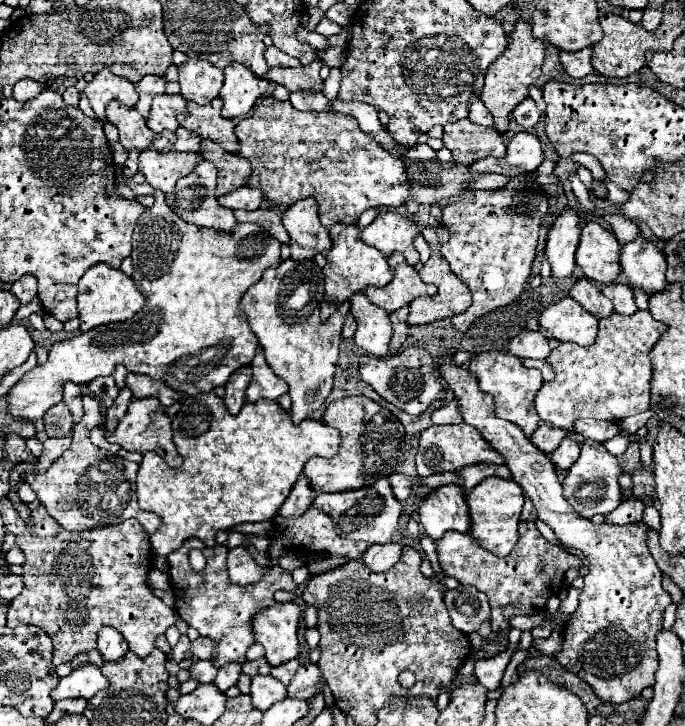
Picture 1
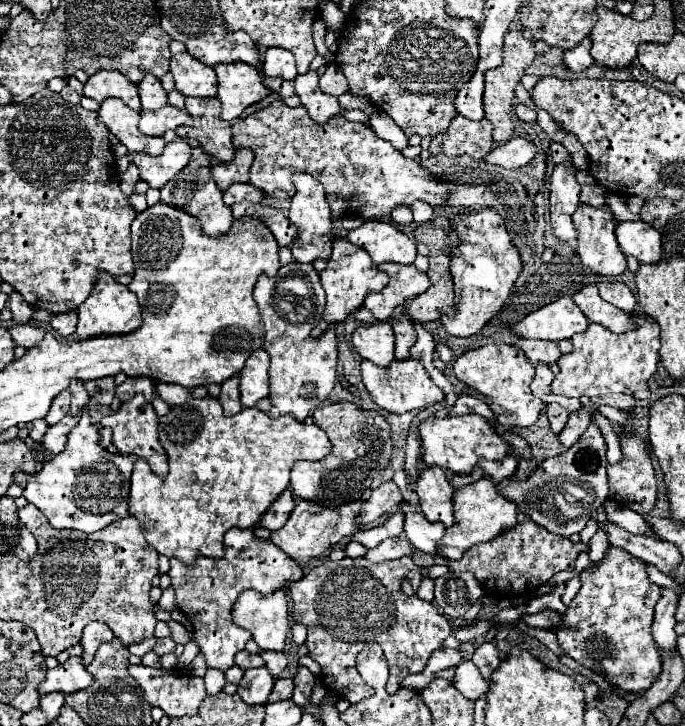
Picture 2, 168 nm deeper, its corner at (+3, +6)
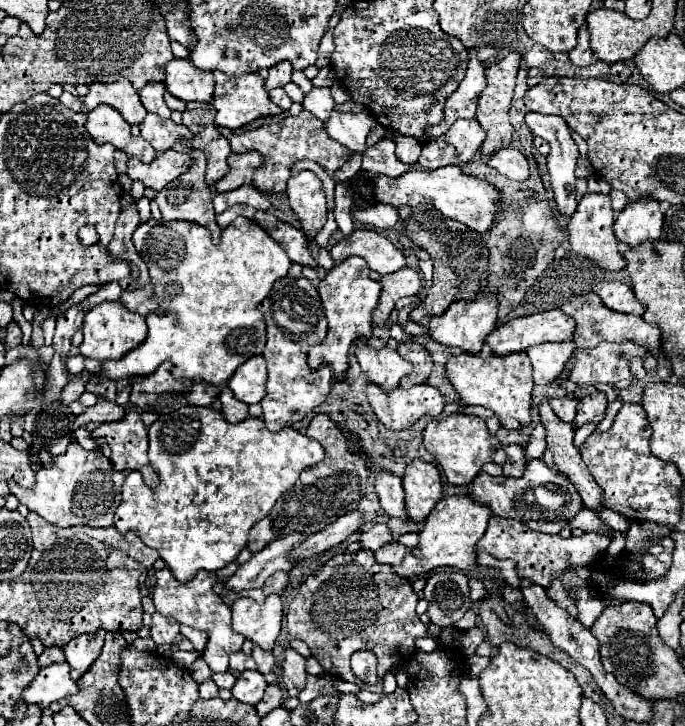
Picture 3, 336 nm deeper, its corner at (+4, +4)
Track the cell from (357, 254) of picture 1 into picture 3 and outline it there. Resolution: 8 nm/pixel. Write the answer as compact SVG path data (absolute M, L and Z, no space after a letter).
M352 256L346 258L344 262L336 264L328 276L320 282L318 286L318 294L324 306L324 314L328 318L328 334L324 338L324 342L312 346L312 350L308 352L308 366L312 370L316 370L320 364L330 364L330 368L334 370L334 378L342 380L344 372L348 370L348 350L350 344L364 336L370 336L372 330L372 310L378 304L378 296L382 290L382 284L376 280L370 280L370 268L368 264L360 258L360 256Z

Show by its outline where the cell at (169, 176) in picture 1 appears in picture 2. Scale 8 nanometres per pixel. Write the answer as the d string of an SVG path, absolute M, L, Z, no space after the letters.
M177 140L165 146L161 156L135 154L135 164L139 168L141 180L151 188L163 188L175 174L179 174L191 158L191 146L185 140Z

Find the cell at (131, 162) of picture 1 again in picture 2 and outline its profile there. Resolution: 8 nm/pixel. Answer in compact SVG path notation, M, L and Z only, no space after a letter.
M131 164L129 170L121 176L121 190L123 194L129 198L131 194L135 194L135 184L139 182L139 172L137 172L137 166Z

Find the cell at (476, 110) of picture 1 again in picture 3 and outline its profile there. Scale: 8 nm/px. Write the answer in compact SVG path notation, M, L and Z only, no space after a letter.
M470 50L470 62L464 80L456 88L456 92L446 100L444 106L444 122L434 126L430 130L432 138L438 138L442 132L446 132L452 122L466 118L472 120L476 116L476 106L478 106L478 96L486 88L486 62L478 58L478 50Z

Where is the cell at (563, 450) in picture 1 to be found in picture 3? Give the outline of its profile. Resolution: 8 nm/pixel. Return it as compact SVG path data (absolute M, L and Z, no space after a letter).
M596 392L588 398L582 398L578 402L578 414L576 414L576 420L574 420L574 426L580 428L584 426L586 422L594 422L598 424L602 418L604 418L604 412L606 412L606 396L602 392Z

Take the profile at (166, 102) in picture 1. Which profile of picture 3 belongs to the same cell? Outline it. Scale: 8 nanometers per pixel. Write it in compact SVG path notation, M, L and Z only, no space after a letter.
M146 114L140 126L132 126L132 134L148 140L158 152L172 148L172 144L182 136L192 138L190 128L186 128L184 124L176 124L172 120L164 120L158 114Z

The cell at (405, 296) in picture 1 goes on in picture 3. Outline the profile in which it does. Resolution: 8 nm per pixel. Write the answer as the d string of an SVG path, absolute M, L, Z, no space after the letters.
M402 268L392 274L376 274L370 272L370 278L382 282L382 294L380 302L372 312L372 322L376 326L384 326L390 318L390 312L394 310L394 304L404 296L416 296L422 290L422 278L412 268Z

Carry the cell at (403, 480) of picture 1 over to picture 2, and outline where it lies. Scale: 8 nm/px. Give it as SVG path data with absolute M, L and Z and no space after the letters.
M393 480L381 484L377 490L371 490L365 496L361 510L357 512L357 524L367 526L385 514L393 514L397 510L397 504L401 504L401 500L403 500L403 496Z

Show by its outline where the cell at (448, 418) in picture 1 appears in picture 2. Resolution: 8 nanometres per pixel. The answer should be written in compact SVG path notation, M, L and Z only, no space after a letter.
M461 394L459 398L457 398L457 402L455 402L455 406L451 408L451 416L461 416L461 414L479 414L479 416L483 416L485 420L489 420L489 422L493 422L495 420L495 416L493 416L493 412L491 412L491 408L483 402L483 400L479 400L477 396L471 396L471 394Z

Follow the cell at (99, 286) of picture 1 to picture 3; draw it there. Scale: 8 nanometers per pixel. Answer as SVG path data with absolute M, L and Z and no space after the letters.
M118 300L100 302L92 310L86 312L82 324L84 340L80 344L80 354L96 360L116 360L122 358L128 350L136 348L146 338L146 318L140 314L132 314L126 306L120 306Z

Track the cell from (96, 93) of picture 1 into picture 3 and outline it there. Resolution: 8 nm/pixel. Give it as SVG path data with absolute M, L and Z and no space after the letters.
M128 80L90 84L90 92L84 96L84 104L88 110L94 110L100 104L108 104L116 108L128 124L140 124L146 116L146 110L138 98L138 92Z

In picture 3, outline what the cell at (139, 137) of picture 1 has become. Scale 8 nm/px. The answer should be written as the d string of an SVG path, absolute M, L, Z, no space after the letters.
M98 106L96 110L88 112L86 130L96 142L110 142L118 150L140 158L144 164L150 164L156 158L156 150L152 150L152 146L142 138L132 136L130 124L124 122L122 114L118 114L118 110L114 110L112 106Z

